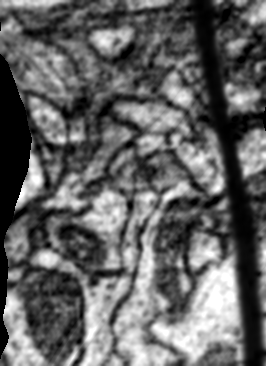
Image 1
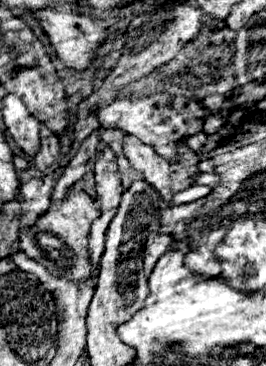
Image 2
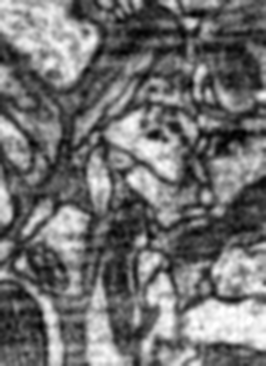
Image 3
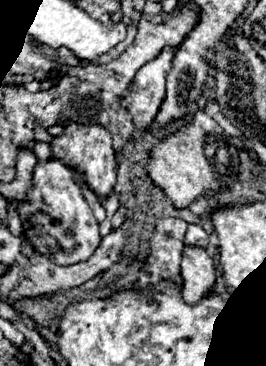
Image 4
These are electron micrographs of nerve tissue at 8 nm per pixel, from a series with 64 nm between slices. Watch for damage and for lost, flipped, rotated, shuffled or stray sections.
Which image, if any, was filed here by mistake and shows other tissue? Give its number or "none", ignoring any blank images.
none

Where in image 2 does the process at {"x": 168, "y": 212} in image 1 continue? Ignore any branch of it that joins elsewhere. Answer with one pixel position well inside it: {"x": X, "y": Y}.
{"x": 121, "y": 287}

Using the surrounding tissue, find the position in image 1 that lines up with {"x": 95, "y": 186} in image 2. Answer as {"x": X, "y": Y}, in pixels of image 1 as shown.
{"x": 134, "y": 189}

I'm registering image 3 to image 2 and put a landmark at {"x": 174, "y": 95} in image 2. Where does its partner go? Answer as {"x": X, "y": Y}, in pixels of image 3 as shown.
{"x": 162, "y": 108}

